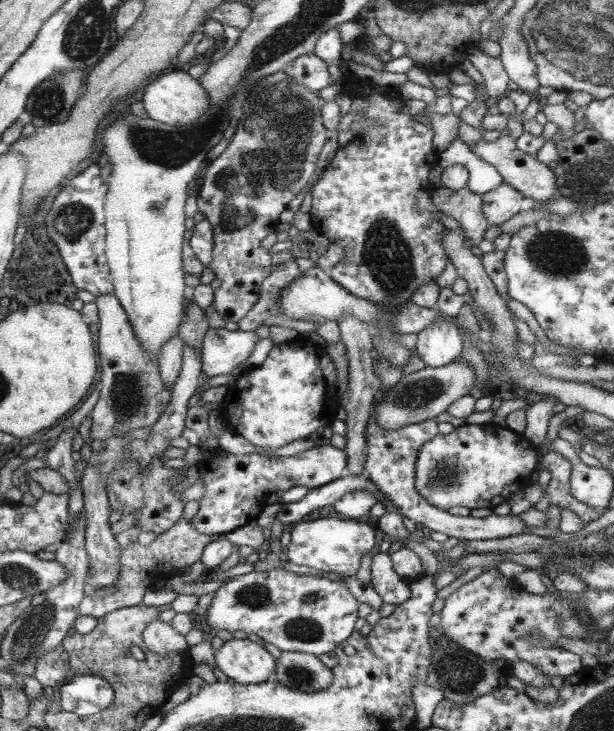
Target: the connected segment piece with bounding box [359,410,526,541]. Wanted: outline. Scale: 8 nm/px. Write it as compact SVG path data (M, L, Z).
M371 411L366 430L367 460L363 463L360 476L372 479L378 486L378 490L391 501L404 517L414 520L424 532L434 532L437 536L443 534L447 538L463 540L492 540L501 539L518 534L526 528L519 516L509 514L498 516L493 513L487 518L473 518L472 516L453 516L447 511L439 510L433 503L429 503L417 490L416 487L416 463L418 455L426 442L433 441L439 433L438 423L433 420L415 423L400 430L385 430L377 426L377 420Z

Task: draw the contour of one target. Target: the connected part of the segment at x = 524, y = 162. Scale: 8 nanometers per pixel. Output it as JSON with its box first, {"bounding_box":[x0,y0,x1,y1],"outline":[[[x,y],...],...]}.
{"bounding_box":[470,134,561,208],"outline":[[[502,134],[493,142],[488,142],[482,137],[474,146],[470,146],[470,149],[480,156],[484,162],[494,166],[502,176],[503,181],[522,193],[527,202],[531,204],[539,202],[538,208],[545,206],[547,200],[554,198],[556,194],[560,196],[561,193],[557,190],[553,170],[550,170],[550,167],[538,161],[536,156],[533,157],[518,149],[516,147],[516,136],[512,139],[512,136],[509,134]]]}

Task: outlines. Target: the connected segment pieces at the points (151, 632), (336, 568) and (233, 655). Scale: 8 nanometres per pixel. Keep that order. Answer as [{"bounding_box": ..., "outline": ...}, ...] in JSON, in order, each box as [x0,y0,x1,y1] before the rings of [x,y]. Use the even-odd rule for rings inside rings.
[{"bounding_box":[143,618,189,658],"outline":[[[161,618],[145,629],[143,638],[146,651],[153,650],[156,654],[162,654],[163,658],[174,652],[187,652],[189,648],[184,635]]]},{"bounding_box":[283,516,376,576],"outline":[[[340,516],[328,518],[311,517],[306,522],[298,522],[288,528],[290,544],[283,548],[287,562],[298,566],[310,566],[324,572],[335,572],[343,576],[355,576],[362,564],[362,554],[368,554],[376,546],[376,534],[366,519],[344,519]]]},{"bounding_box":[215,639,276,685],"outline":[[[250,639],[225,641],[215,652],[217,667],[235,683],[253,685],[266,682],[274,668],[276,658]]]}]

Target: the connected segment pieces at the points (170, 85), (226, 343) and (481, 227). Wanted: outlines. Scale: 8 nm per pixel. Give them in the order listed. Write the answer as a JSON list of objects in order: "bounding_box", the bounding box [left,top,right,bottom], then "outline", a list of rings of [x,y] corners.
[{"bounding_box":[139,68,210,125],"outline":[[[186,68],[162,73],[162,77],[146,84],[139,99],[149,117],[167,125],[189,125],[196,122],[210,108],[210,94],[199,79],[194,79]]]},{"bounding_box":[201,328,260,378],"outline":[[[209,328],[201,346],[202,370],[211,378],[244,369],[247,358],[260,339],[255,331]]]},{"bounding_box":[432,187,490,248],"outline":[[[439,187],[432,194],[432,203],[438,210],[460,223],[461,230],[470,240],[470,248],[482,242],[490,225],[482,211],[482,197],[468,187],[456,191]]]}]

